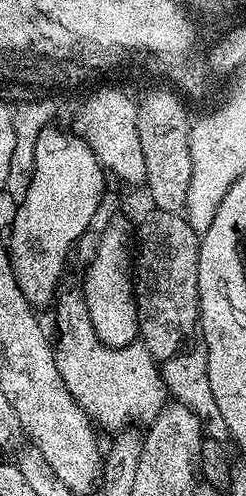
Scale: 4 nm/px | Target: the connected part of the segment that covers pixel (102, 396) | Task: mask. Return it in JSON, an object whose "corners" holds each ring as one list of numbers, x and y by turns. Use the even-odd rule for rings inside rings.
{"corners":[[80,293,64,294,56,303,55,351,59,375,71,396,101,430,118,432,132,427,139,420,143,424,152,422,167,405,165,379,157,359,151,356,140,340,128,342,126,346,111,346,102,342,89,319,84,297]]}

